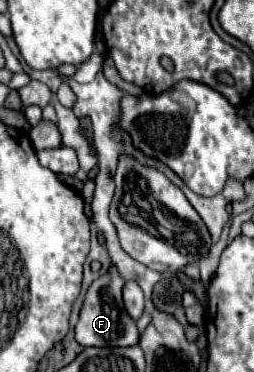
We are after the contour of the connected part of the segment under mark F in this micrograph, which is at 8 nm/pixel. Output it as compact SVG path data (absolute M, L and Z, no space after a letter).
M112 267L108 275L102 275L96 279L84 299L80 321L76 325L76 341L84 347L132 347L140 343L140 331L136 327L136 321L128 315L122 303L122 287L124 281L118 275L118 269Z

